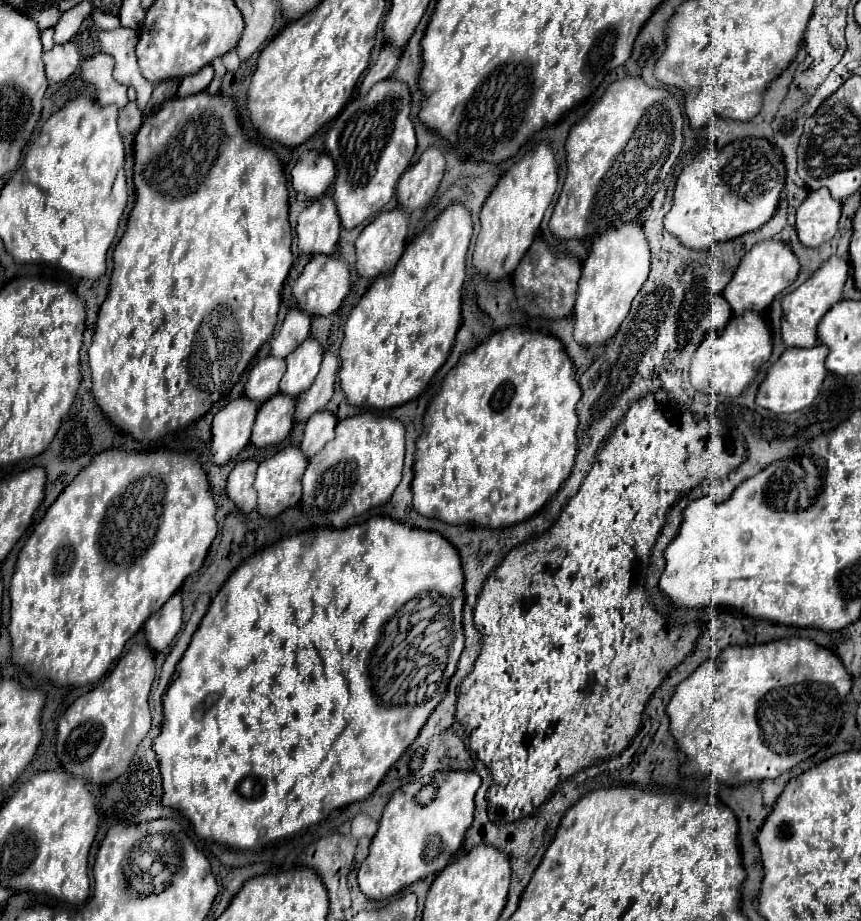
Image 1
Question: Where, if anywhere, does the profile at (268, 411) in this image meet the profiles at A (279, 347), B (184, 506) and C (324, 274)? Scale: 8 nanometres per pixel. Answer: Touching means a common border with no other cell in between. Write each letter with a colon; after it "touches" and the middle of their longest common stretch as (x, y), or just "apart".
A: apart
B: apart
C: apart

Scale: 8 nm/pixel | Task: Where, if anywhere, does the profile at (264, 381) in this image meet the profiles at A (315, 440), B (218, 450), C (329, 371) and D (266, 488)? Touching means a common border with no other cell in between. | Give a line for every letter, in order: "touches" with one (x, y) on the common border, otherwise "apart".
A: apart
B: touches (251, 399)
C: apart
D: apart

